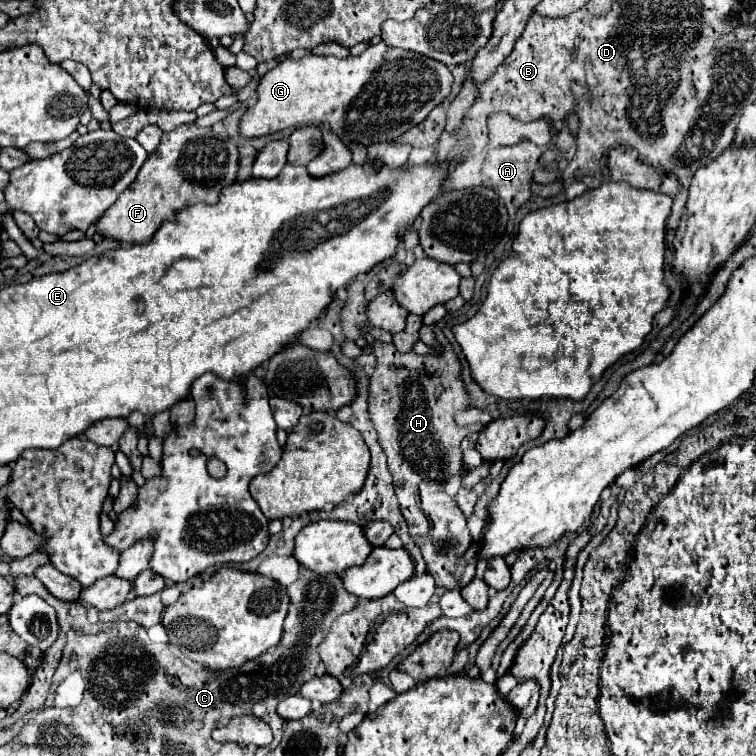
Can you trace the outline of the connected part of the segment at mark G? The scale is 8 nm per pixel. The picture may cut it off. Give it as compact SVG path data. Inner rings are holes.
M385 43L369 45L357 57L315 57L305 55L301 59L287 59L279 63L275 69L267 71L257 85L257 101L251 105L239 119L239 133L243 137L263 137L277 133L289 127L303 127L303 125L329 125L329 129L343 139L343 143L351 145L373 145L383 141L395 141L411 127L419 125L431 109L435 109L451 91L453 75L451 71L433 61L425 55L393 49Z

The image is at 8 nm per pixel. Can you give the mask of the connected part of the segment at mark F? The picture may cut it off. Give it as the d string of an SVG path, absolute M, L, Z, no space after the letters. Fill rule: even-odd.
M187 123L163 133L159 147L145 159L133 185L95 223L97 233L127 245L147 243L161 223L175 221L175 213L181 209L195 203L217 203L221 189L231 185L237 177L237 161L239 153L235 143L217 137L211 127L199 129L195 123Z

